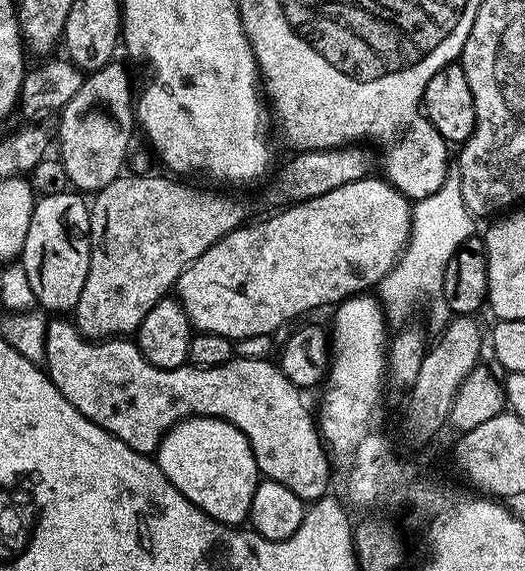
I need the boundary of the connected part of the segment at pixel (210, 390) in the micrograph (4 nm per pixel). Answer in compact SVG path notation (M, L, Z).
M54 319L51 320L47 327L47 343L46 358L44 360L44 368L50 375L50 382L60 391L60 395L64 395L64 399L68 399L68 403L72 403L72 407L76 407L76 411L80 411L80 415L84 415L88 419L92 419L92 423L96 423L100 427L104 427L104 431L108 431L112 435L116 435L116 439L120 439L124 443L128 443L128 447L132 447L137 453L145 453L147 455L157 454L158 445L162 442L162 437L172 428L173 425L179 425L181 421L187 417L223 417L228 423L232 423L240 430L243 435L250 440L250 446L254 452L254 458L258 464L259 474L267 481L275 481L276 483L284 483L284 487L288 487L288 491L292 491L304 503L313 503L320 497L327 496L326 489L332 485L332 462L326 452L326 446L322 440L322 435L318 431L315 414L308 406L302 402L304 397L303 390L297 389L289 379L282 374L277 364L270 359L260 359L244 356L235 356L228 363L224 363L220 367L200 367L199 365L191 365L189 363L176 367L175 369L161 369L153 365L146 356L142 354L142 350L137 344L130 339L87 339L78 332L78 326L70 319Z

